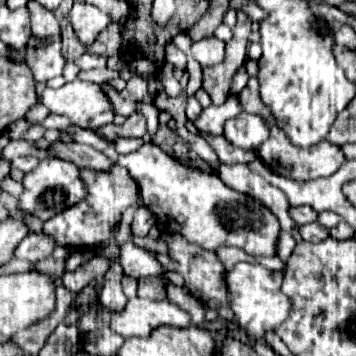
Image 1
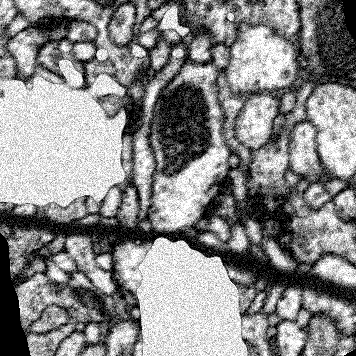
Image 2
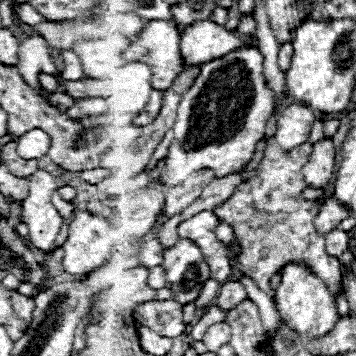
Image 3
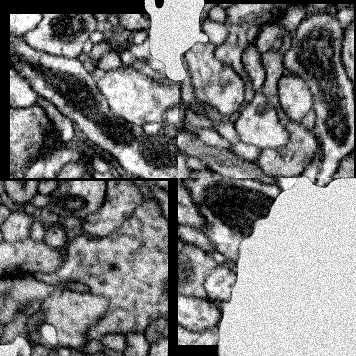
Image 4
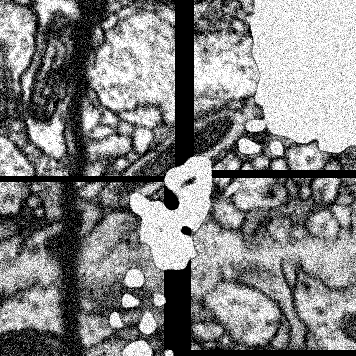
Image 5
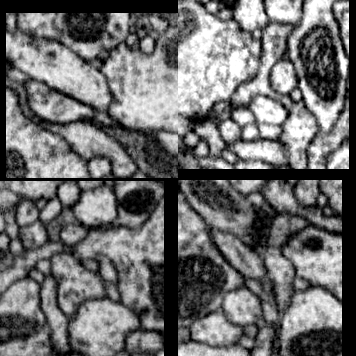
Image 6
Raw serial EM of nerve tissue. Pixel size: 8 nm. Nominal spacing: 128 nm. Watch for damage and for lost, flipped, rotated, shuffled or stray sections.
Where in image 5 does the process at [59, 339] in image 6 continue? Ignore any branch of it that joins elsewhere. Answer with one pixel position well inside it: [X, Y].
[279, 342]

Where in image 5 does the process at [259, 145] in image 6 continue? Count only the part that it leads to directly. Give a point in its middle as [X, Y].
[114, 146]

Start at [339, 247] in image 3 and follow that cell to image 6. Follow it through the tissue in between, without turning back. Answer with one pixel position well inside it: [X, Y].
[141, 341]

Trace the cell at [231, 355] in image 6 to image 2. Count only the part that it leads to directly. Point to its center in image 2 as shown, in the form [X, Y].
[341, 115]

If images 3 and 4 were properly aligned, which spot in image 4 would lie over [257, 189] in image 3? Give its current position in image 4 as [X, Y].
[153, 259]

